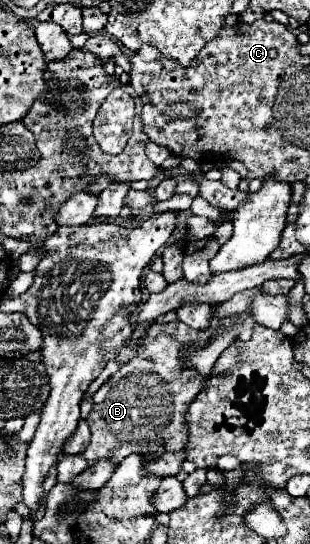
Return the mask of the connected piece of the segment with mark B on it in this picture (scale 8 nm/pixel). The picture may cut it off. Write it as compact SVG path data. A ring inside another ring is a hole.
M180 321L164 325L154 323L150 327L150 339L146 339L146 347L142 347L142 355L122 365L94 393L94 409L86 419L92 431L92 441L82 453L90 467L98 463L98 459L110 459L114 465L118 465L130 453L148 455L162 447L162 455L146 463L146 475L174 477L182 471L182 447L186 447L188 439L184 415L188 405L202 389L202 383L198 383L198 375L194 375L190 367L182 367L178 347L182 347L182 343L198 343L198 339L206 339L206 335L186 327ZM144 441L148 445L138 445Z

